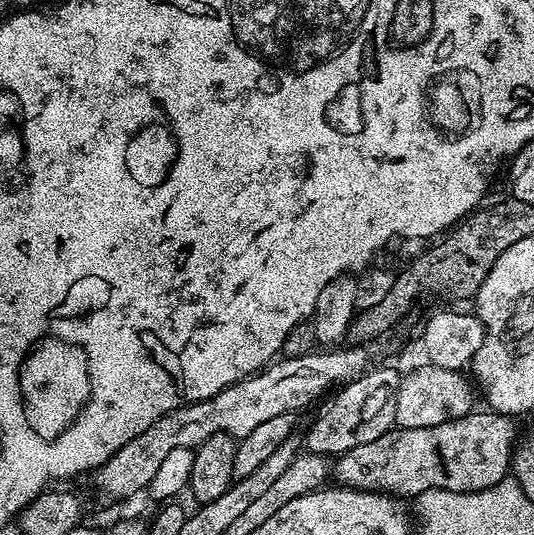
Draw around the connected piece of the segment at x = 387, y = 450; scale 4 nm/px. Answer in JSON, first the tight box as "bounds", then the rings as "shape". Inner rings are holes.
{"bounds":[333,409,517,501],"shape":[[[490,409],[472,410],[470,415],[464,419],[454,419],[453,421],[445,421],[441,425],[429,425],[421,429],[409,429],[408,427],[396,426],[394,429],[387,431],[381,437],[377,437],[377,441],[369,441],[369,445],[357,445],[357,449],[349,449],[345,454],[338,456],[333,463],[333,479],[340,487],[351,487],[354,491],[377,491],[381,495],[389,495],[398,497],[403,501],[414,500],[421,493],[425,493],[429,489],[449,489],[450,491],[484,491],[493,485],[497,485],[503,479],[508,478],[511,470],[511,455],[515,451],[517,442],[517,434],[515,435],[516,420],[509,415],[500,415],[497,411]]]}

